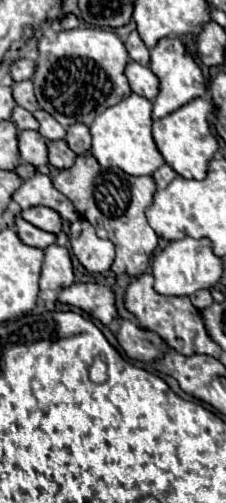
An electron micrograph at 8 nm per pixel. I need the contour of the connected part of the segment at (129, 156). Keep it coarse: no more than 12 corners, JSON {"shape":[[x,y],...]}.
{"shape":[[139,94],[89,126],[103,168],[147,176],[165,164],[151,100]]}

